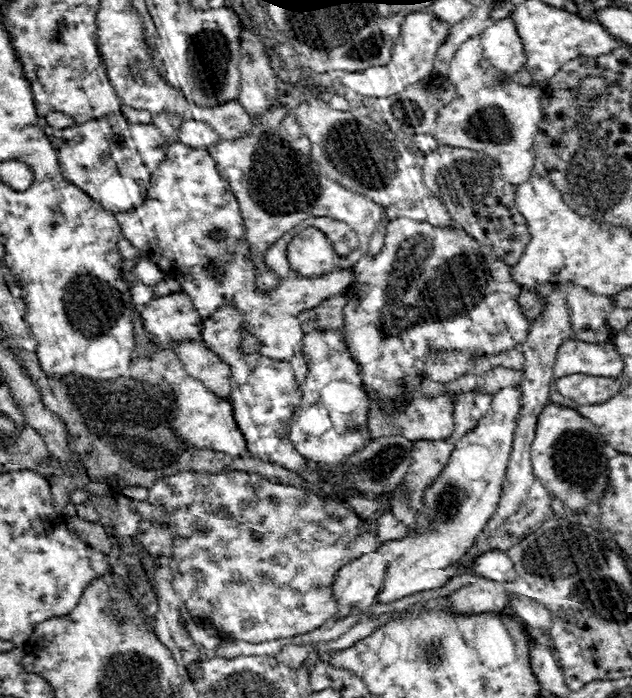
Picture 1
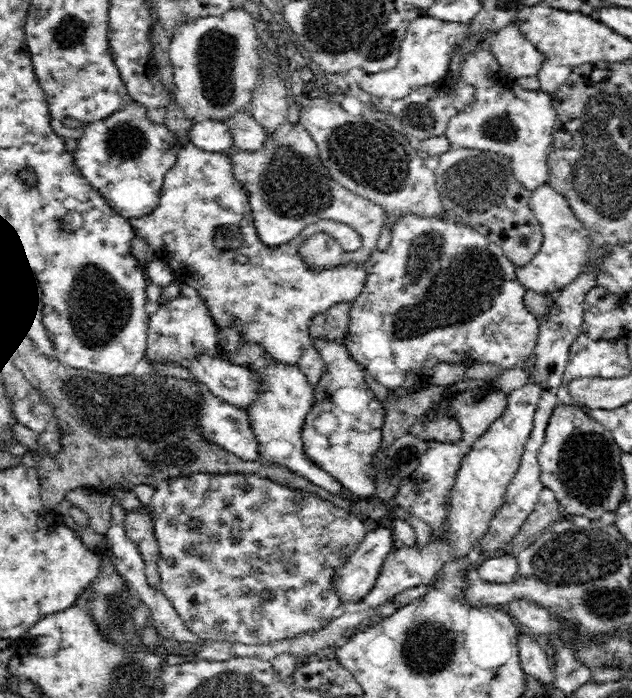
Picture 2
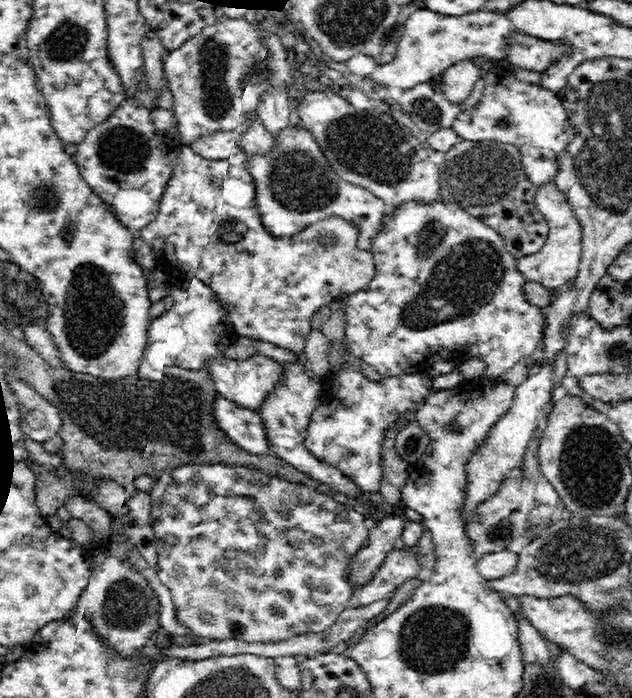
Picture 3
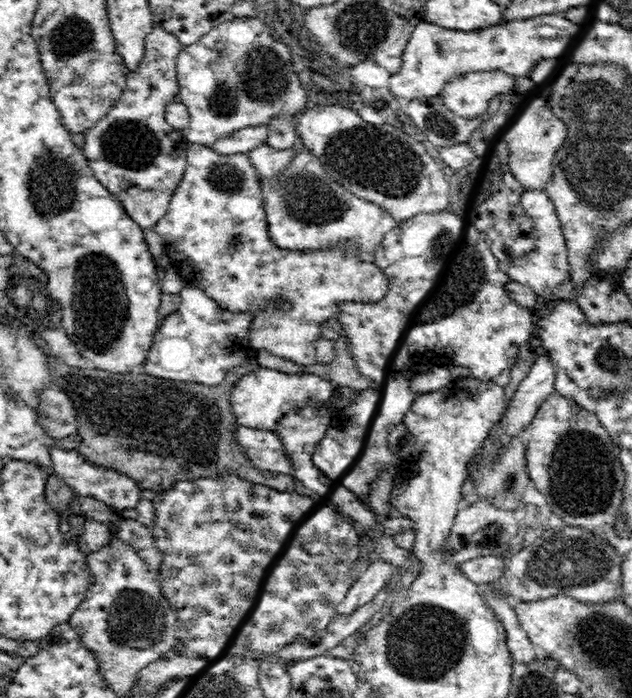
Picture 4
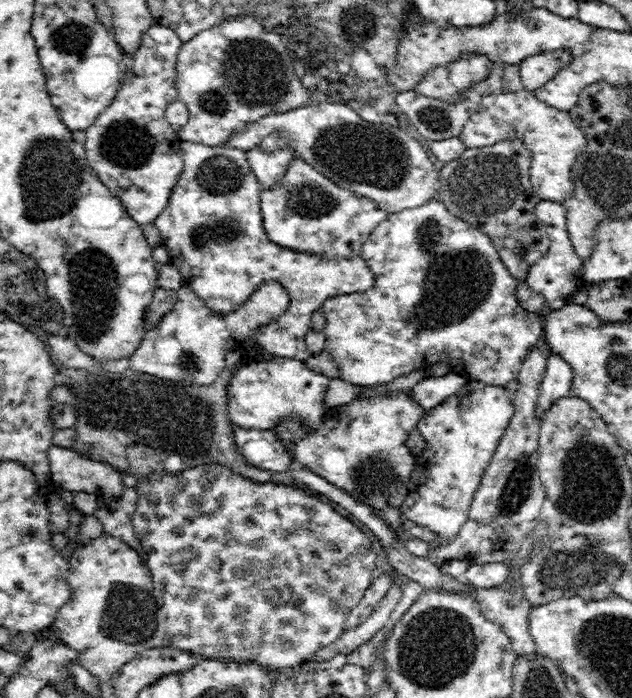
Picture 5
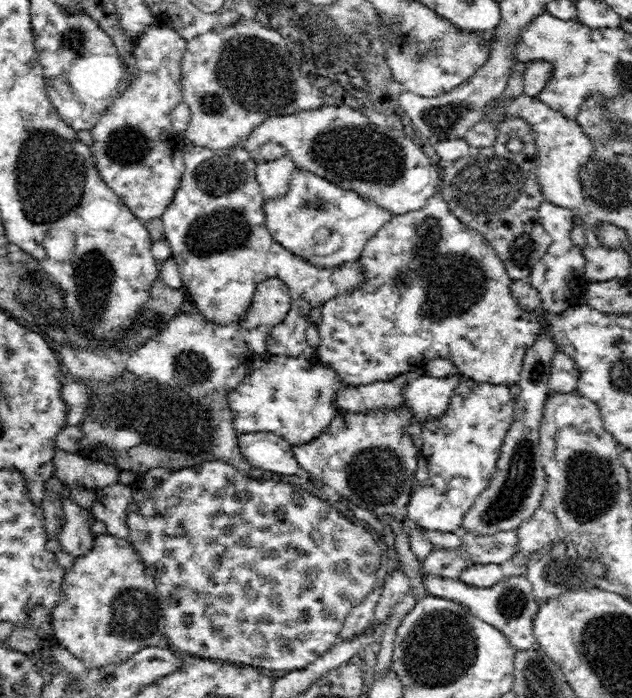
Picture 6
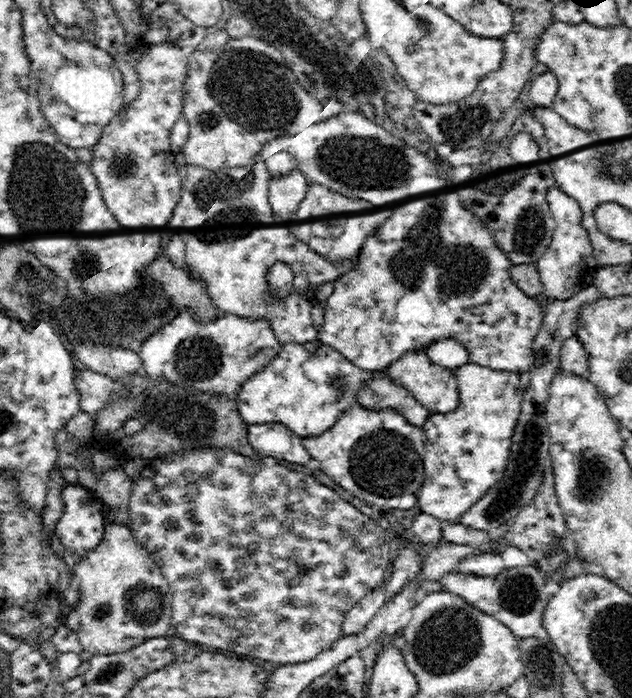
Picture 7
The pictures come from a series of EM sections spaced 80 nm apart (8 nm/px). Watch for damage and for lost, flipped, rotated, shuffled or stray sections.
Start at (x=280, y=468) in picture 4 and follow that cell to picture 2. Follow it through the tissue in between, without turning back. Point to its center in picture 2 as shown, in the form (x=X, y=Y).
(x=227, y=426)

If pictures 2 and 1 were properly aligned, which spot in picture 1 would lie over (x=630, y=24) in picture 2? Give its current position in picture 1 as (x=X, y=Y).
(x=621, y=22)

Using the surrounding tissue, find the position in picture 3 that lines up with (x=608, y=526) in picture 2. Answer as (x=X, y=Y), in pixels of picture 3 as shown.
(x=611, y=518)

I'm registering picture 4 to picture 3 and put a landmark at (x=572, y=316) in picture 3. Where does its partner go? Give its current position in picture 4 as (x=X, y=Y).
(x=560, y=319)

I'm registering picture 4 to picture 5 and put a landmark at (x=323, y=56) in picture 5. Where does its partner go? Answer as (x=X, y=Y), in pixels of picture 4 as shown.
(x=331, y=60)

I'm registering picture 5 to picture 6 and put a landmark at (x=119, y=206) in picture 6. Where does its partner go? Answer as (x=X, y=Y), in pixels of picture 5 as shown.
(x=119, y=206)

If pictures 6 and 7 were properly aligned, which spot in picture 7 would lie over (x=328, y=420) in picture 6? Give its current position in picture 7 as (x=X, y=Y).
(x=333, y=408)

